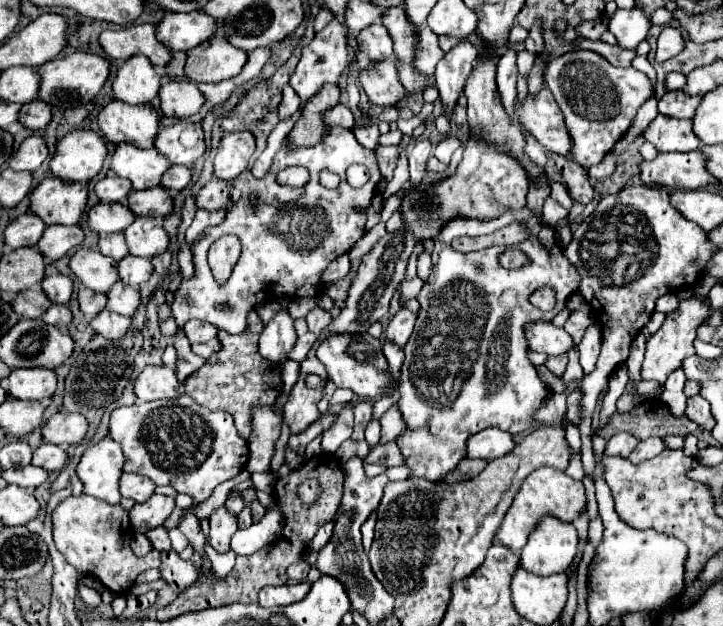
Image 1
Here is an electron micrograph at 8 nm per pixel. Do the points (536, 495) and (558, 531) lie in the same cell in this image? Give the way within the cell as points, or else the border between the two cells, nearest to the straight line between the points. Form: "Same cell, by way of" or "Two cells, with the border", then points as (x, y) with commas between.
Two cells, with the border (519, 554), (523, 546), (527, 544), (529, 534), (535, 529), (537, 522), (540, 522), (541, 518), (555, 517), (559, 518), (560, 521), (573, 523)

